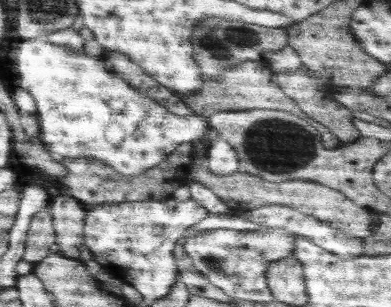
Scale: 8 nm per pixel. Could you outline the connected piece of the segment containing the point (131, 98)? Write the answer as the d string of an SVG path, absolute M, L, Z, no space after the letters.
M45 36L22 41L17 49L16 67L20 75L17 81L35 99L35 114L40 121L39 138L45 147L62 157L90 157L104 161L122 175L140 175L162 163L181 143L203 139L203 133L210 127L208 118L194 113L176 116L153 99L144 97L116 72L112 72L103 57L94 58L82 50L72 51L70 48L52 45Z

